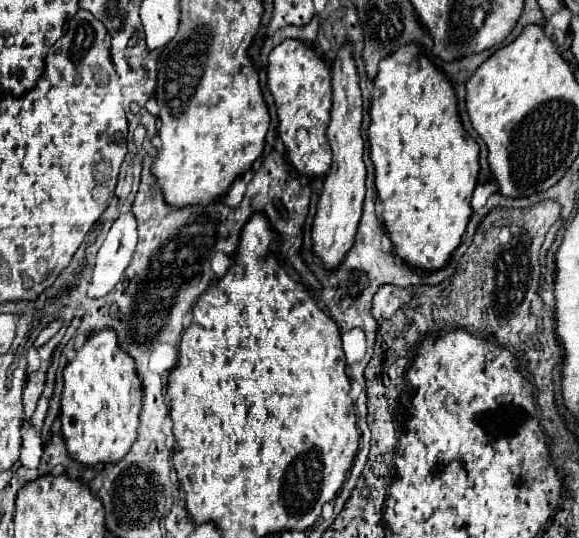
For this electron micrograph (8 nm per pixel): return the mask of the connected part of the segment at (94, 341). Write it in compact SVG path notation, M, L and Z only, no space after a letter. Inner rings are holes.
M104 328L100 332L94 332L92 336L88 336L84 346L76 350L76 358L64 368L60 422L70 456L88 466L94 466L98 462L118 462L120 458L126 456L126 452L136 440L136 432L140 426L140 410L142 410L142 384L136 374L134 358L130 358L128 352L122 350L114 330Z

